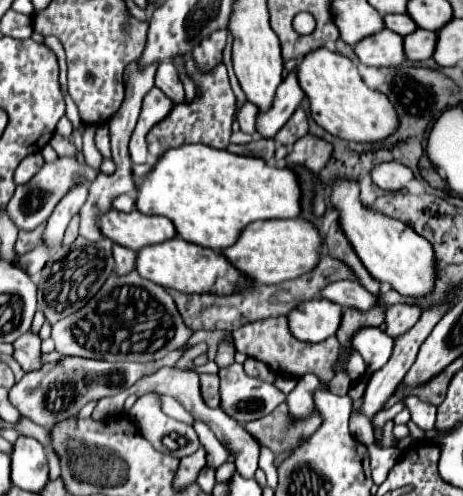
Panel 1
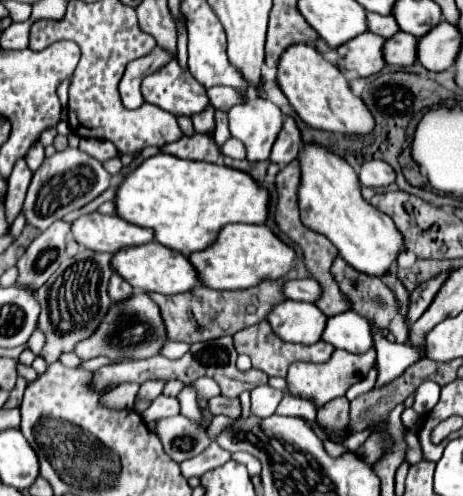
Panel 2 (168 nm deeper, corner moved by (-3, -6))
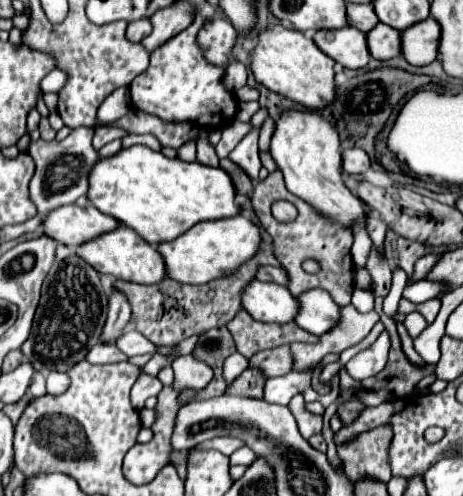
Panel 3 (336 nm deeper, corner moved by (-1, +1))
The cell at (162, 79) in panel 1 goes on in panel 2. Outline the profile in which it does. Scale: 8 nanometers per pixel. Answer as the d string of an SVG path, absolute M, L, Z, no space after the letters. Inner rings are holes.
M176 58L142 80L142 98L174 116L194 116L208 108L206 88Z

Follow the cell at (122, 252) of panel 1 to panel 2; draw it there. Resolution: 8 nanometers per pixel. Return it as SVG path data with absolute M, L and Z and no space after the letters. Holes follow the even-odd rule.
M114 274L110 278L110 284L108 284L108 296L112 302L122 302L126 300L126 296L132 296L134 290L130 288L130 284L126 284L118 274Z

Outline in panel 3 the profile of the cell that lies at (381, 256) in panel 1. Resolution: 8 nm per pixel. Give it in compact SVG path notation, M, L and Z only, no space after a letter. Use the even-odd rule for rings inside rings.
M288 111L276 121L270 153L278 169L284 173L288 191L300 197L304 203L308 203L318 215L350 231L354 231L354 225L358 221L366 221L368 217L366 207L356 195L348 191L348 187L342 181L342 149L338 133L324 117L312 111L306 113Z

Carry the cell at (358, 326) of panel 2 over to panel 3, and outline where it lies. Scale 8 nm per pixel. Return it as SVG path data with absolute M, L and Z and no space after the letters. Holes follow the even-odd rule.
M312 289L300 295L298 301L302 313L296 323L308 333L320 337L340 323L340 305L336 305L324 289Z

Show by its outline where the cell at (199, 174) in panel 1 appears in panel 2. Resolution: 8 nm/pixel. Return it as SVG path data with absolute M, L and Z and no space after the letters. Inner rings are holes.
M156 154L122 176L116 188L116 214L136 226L150 228L154 240L170 250L190 254L206 248L218 230L232 222L264 224L268 216L268 192L240 170Z

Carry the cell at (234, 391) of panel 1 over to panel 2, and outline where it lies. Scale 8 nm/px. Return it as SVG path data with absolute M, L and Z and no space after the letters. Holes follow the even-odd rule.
M258 386L252 390L252 414L258 418L268 418L276 412L280 400L284 398L282 390L274 390L272 386Z

